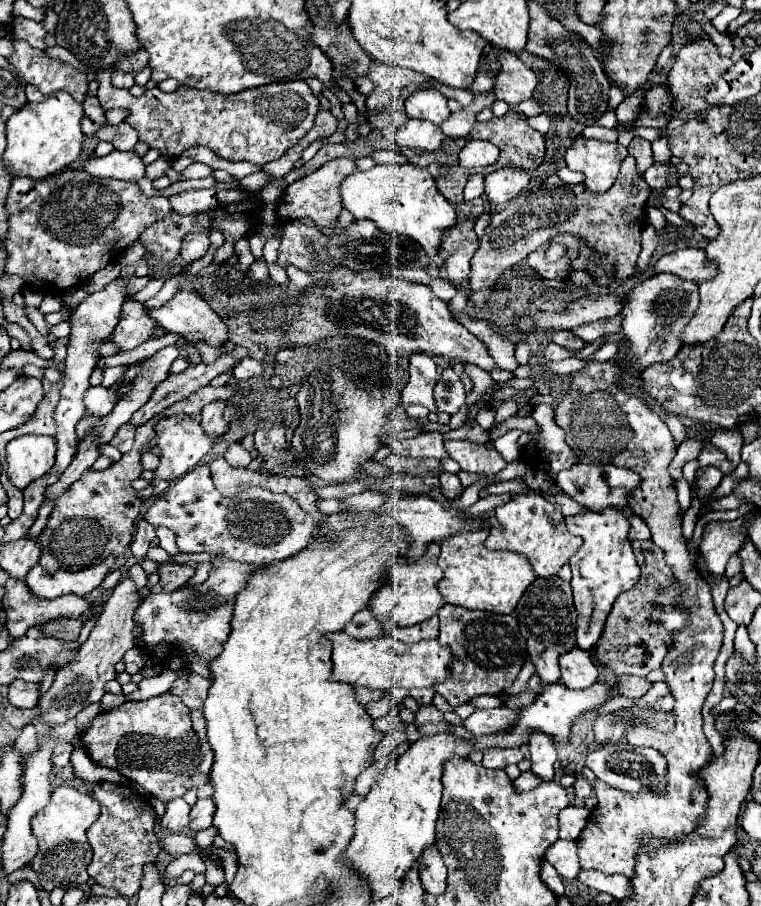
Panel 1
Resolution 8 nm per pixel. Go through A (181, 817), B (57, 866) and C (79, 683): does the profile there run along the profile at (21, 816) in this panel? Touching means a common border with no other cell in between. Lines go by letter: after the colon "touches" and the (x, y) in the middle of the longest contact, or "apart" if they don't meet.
A: apart
B: touches (31, 828)
C: touches (61, 724)

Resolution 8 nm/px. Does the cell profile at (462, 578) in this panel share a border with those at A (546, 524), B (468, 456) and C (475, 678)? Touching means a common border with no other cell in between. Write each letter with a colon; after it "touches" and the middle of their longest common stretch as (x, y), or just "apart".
A: touches (509, 550)
B: apart
C: touches (477, 609)

